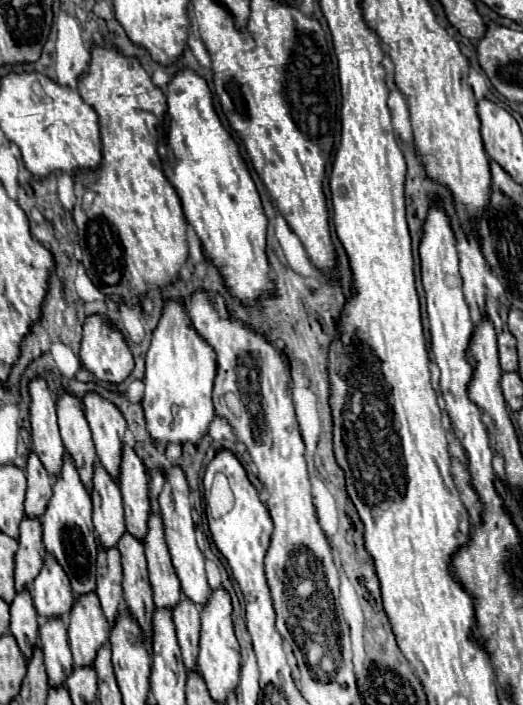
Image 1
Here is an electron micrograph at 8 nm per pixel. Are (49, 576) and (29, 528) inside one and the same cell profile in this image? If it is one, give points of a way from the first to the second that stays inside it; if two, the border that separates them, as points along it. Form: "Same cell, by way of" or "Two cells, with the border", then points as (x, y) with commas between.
Two cells, with the border (29, 590), (36, 577), (40, 574), (45, 554), (47, 554)

